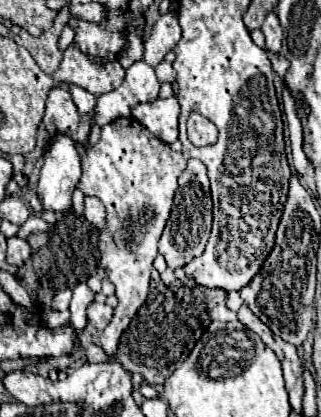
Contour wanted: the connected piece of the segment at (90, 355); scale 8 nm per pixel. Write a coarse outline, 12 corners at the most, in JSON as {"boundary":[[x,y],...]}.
{"boundary":[[92,345],[86,351],[88,363],[104,363],[110,357],[100,345]]}

